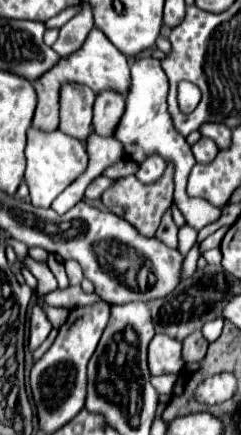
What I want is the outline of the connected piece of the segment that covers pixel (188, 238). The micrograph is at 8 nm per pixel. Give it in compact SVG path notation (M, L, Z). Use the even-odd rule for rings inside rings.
M187 224L181 226L179 228L179 246L177 246L179 254L185 256L195 246L195 242L197 242L197 230L191 228L191 226L187 226Z

